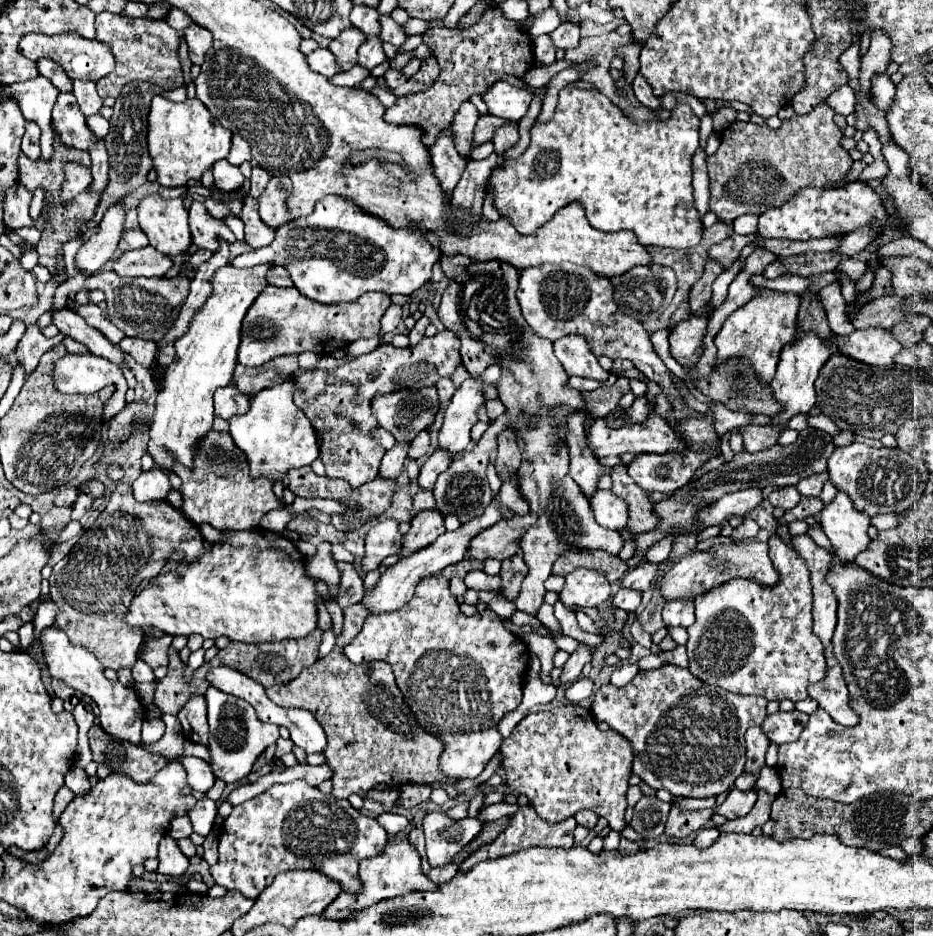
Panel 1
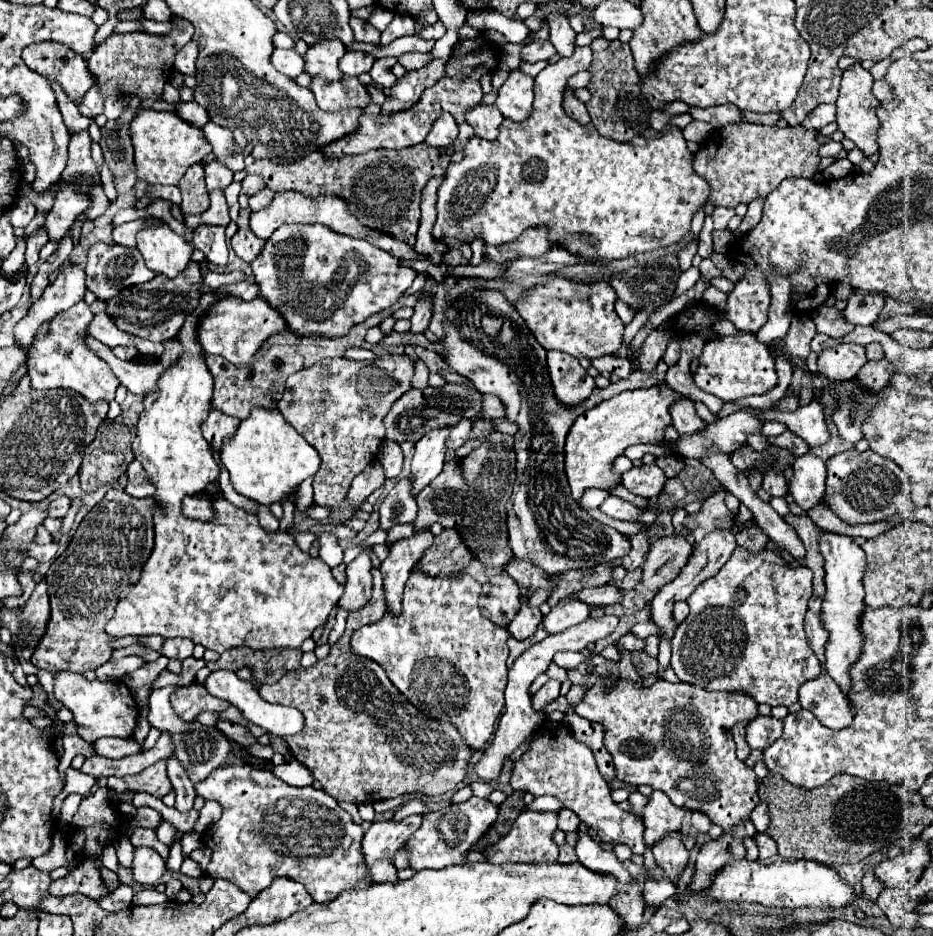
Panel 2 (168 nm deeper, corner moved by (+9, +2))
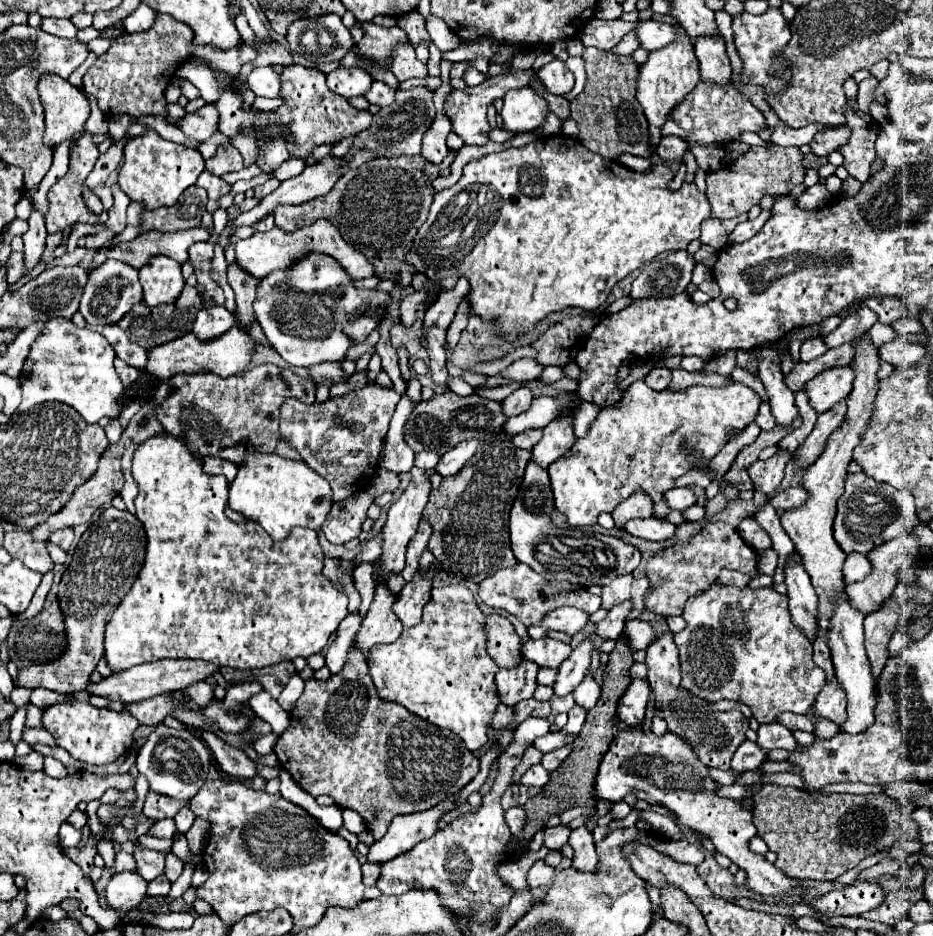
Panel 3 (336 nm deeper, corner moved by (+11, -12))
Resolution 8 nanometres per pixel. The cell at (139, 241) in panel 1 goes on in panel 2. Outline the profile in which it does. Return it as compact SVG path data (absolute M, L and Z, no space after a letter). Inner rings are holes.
M134 220L134 222L126 222L122 226L116 226L112 230L112 238L116 244L122 246L136 246L136 232L142 228L144 220Z

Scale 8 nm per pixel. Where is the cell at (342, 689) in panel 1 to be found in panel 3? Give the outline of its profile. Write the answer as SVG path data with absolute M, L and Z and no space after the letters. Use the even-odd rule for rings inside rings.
M358 648L348 652L346 666L334 678L328 678L326 682L310 678L306 682L296 708L290 712L290 728L280 734L274 752L280 766L308 794L314 798L326 794L332 796L338 806L356 810L364 818L368 832L374 834L374 840L380 840L386 834L394 816L414 814L436 806L450 792L464 788L480 770L480 758L466 750L460 736L432 726L430 722L404 710L404 706L382 702L376 694L364 654Z

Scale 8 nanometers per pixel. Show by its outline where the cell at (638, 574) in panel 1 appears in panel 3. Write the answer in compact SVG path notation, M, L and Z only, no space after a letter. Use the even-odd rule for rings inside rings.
M564 606L564 608L556 608L552 612L548 612L542 618L542 622L526 626L526 632L532 640L540 640L540 638L548 636L548 632L552 632L552 630L574 636L586 626L586 622L588 622L588 614L584 614L582 610L576 610L572 606Z

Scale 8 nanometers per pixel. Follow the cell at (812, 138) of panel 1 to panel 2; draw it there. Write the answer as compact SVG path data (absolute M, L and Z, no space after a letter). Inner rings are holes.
M726 124L710 134L710 138L704 142L702 150L694 154L694 170L710 184L710 200L714 206L724 208L736 208L738 204L750 204L756 198L766 198L784 178L790 176L802 176L802 178L814 178L820 172L820 154L818 154L818 140L816 130L808 130L804 126L756 126L756 124Z

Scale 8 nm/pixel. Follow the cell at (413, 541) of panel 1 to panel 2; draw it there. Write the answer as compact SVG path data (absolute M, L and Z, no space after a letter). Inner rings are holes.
M430 530L414 532L410 538L402 538L394 544L390 544L390 554L382 562L380 572L384 578L384 592L386 592L386 602L388 610L398 614L400 612L400 600L404 592L404 584L422 558L422 552L430 548L434 542L434 536Z

